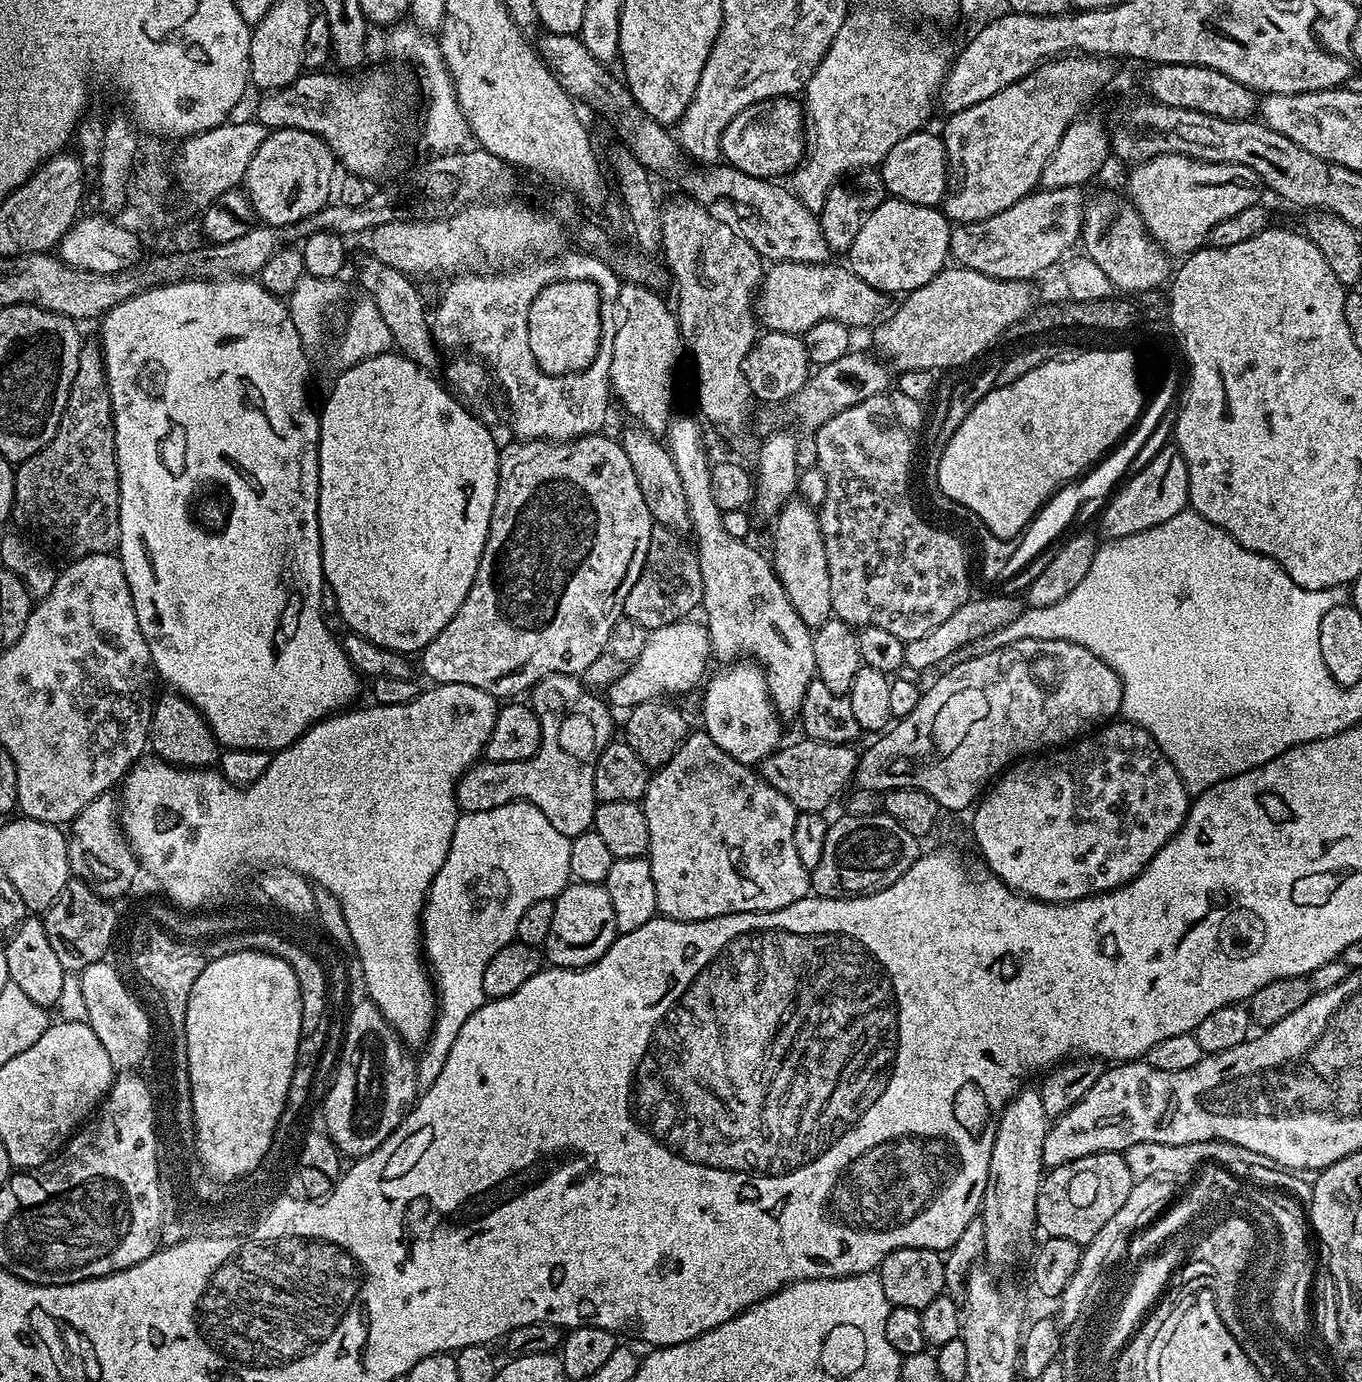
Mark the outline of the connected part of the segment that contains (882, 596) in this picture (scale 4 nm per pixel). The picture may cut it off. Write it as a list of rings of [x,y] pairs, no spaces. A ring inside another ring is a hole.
[[[887,395],[866,398],[866,402],[858,402],[832,418],[827,420],[821,428],[815,429],[814,435],[818,442],[818,467],[822,474],[826,474],[826,498],[820,504],[818,515],[820,518],[820,529],[822,538],[826,546],[826,562],[830,566],[830,602],[832,603],[832,614],[835,619],[852,625],[859,630],[866,626],[879,626],[882,630],[887,630],[889,634],[894,634],[899,640],[905,642],[914,638],[922,638],[934,630],[934,626],[946,622],[958,606],[962,606],[970,598],[968,592],[968,560],[964,557],[965,545],[956,537],[952,537],[945,530],[932,532],[933,525],[922,515],[916,513],[914,505],[908,501],[910,495],[910,479],[908,471],[912,468],[912,440],[913,437],[894,418],[894,410],[890,406]]]

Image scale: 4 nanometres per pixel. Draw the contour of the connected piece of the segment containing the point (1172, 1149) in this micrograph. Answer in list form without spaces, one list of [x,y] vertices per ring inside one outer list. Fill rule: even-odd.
[[[1221,1140],[1186,1142],[1182,1146],[1170,1146],[1166,1142],[1134,1142],[1134,1146],[1127,1148],[1122,1155],[1126,1166],[1130,1166],[1133,1181],[1154,1178],[1155,1176],[1177,1178],[1176,1176],[1189,1175],[1188,1177],[1191,1177],[1201,1166],[1210,1163],[1227,1168],[1237,1177],[1247,1178],[1252,1182],[1264,1182],[1264,1179],[1274,1171],[1273,1165],[1264,1157],[1254,1154],[1254,1150],[1246,1150],[1237,1144]]]

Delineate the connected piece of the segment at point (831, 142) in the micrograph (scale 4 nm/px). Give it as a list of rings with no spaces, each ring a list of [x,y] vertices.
[[[868,10],[863,11],[853,11],[844,19],[842,30],[838,30],[838,38],[834,38],[834,42],[830,42],[830,50],[826,54],[826,58],[822,58],[818,70],[814,70],[810,82],[805,86],[802,93],[804,111],[810,121],[810,147],[807,149],[806,158],[800,164],[800,167],[791,173],[790,190],[800,199],[802,206],[806,206],[811,212],[817,214],[820,213],[826,202],[826,194],[830,194],[837,187],[836,183],[847,172],[856,172],[859,168],[875,169],[884,161],[886,154],[890,154],[890,150],[894,150],[894,146],[898,146],[898,142],[902,142],[902,138],[921,131],[927,125],[924,123],[927,122],[928,115],[932,112],[932,104],[934,108],[934,98],[939,97],[940,90],[944,87],[944,77],[948,75],[950,61],[954,56],[954,48],[951,48],[944,40],[938,40],[926,32],[919,32],[916,28],[903,28],[900,24],[891,24],[890,21],[883,20],[880,14],[873,14]]]

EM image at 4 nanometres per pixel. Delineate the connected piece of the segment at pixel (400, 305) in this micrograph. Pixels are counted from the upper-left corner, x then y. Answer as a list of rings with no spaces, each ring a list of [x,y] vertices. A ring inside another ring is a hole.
[[[366,256],[358,270],[358,280],[367,291],[378,312],[385,319],[386,326],[391,331],[393,345],[403,352],[408,360],[420,368],[433,371],[438,364],[439,347],[432,336],[432,327],[427,311],[424,312],[422,298],[411,277],[402,274],[384,262]]]

